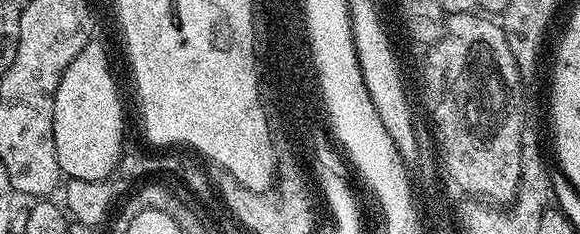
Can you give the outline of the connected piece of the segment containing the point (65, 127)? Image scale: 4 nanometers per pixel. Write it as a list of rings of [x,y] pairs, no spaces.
[[[91,40],[67,64],[67,72],[63,72],[63,80],[59,80],[59,88],[55,92],[55,152],[59,156],[59,168],[66,179],[106,181],[109,173],[118,169],[122,147],[127,142],[125,137],[125,114],[121,111],[121,98],[117,95],[117,82],[113,79],[113,70],[109,67],[109,54]]]

